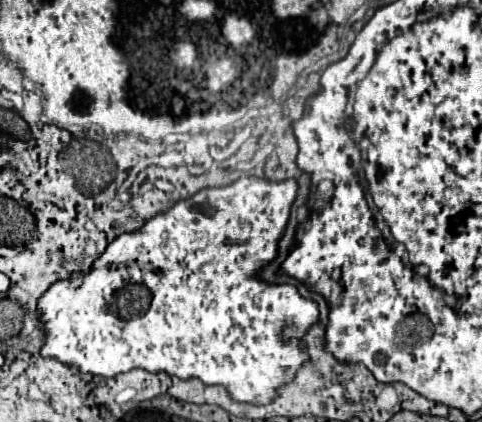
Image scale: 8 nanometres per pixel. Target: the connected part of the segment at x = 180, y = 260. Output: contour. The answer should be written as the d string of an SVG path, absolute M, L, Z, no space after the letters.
M243 176L227 186L203 188L201 192L175 202L169 210L155 214L141 228L119 234L113 242L107 244L105 252L93 262L93 266L87 272L73 272L69 278L53 282L47 288L47 292L39 298L37 312L45 330L45 344L41 346L41 356L55 358L65 366L75 366L81 372L99 374L99 376L117 376L133 368L143 368L147 372L167 372L169 376L177 376L181 380L197 378L205 386L223 386L235 402L247 402L257 406L271 404L277 396L277 390L283 384L289 384L295 378L295 374L301 370L301 366L309 362L307 346L301 344L301 338L309 332L313 324L319 322L319 314L301 314L299 306L303 306L301 302L305 298L299 294L299 290L293 284L267 284L265 280L259 278L259 272L277 258L279 240L283 238L285 226L289 222L289 212L297 198L297 190L299 184L295 178L271 182L265 178Z

